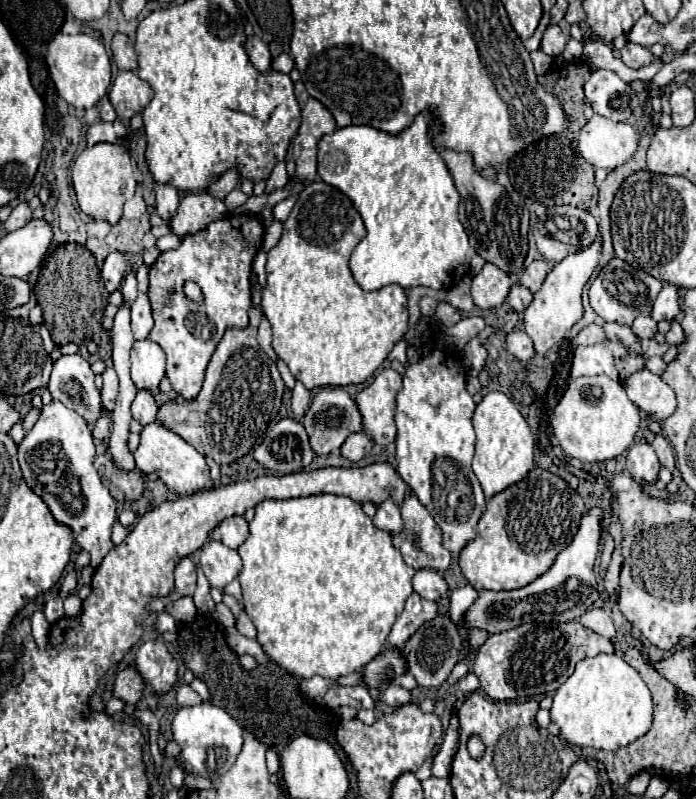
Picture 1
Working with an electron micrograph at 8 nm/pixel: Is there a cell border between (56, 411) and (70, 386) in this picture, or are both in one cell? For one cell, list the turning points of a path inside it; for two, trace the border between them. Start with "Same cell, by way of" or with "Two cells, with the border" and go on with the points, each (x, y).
Two cells, with the border (54, 400), (61, 401), (61, 403), (63, 403), (65, 407), (68, 407), (69, 409), (76, 411), (81, 417), (83, 417), (83, 419), (91, 427)

